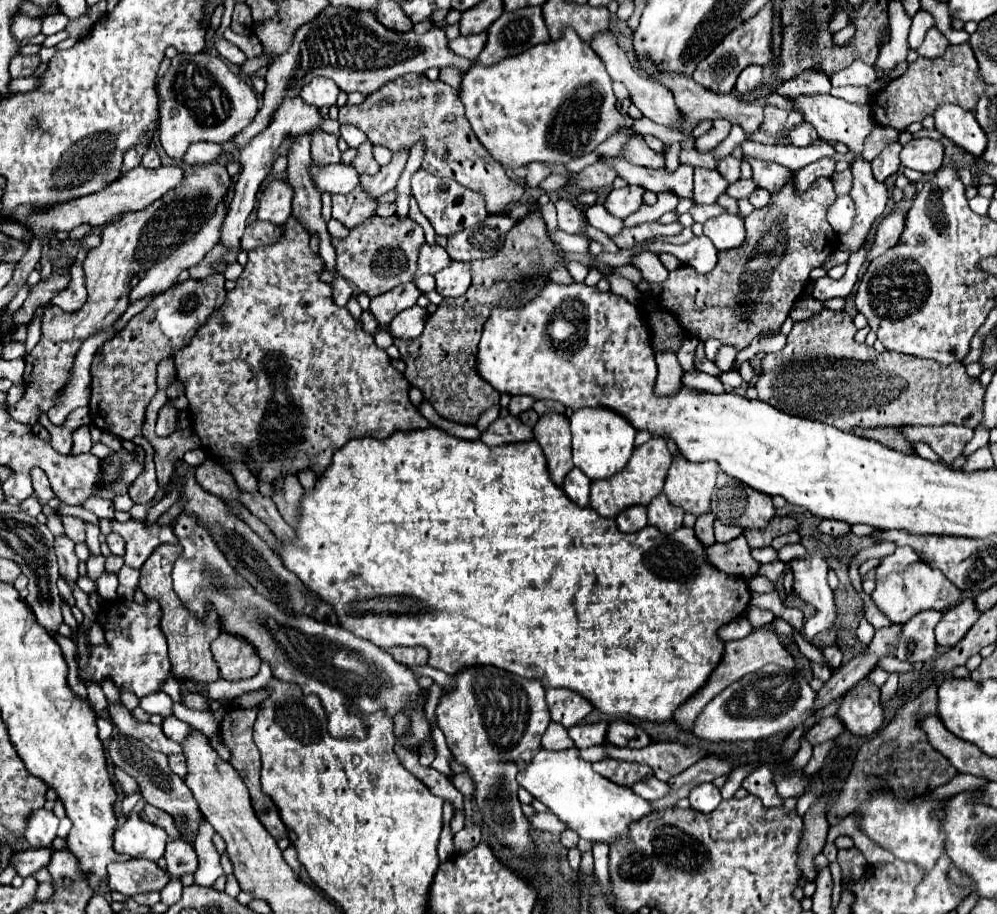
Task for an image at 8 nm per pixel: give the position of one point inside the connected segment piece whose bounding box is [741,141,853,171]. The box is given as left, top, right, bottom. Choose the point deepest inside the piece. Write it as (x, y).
(793, 157)

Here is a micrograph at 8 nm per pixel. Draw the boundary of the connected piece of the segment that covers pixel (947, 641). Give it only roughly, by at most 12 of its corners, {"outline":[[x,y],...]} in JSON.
{"outline":[[971,597],[947,609],[937,623],[941,647],[955,647],[979,619]]}

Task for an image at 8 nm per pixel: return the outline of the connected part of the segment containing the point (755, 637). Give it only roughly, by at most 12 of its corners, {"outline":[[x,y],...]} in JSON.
{"outline":[[767,627],[727,641],[709,681],[677,711],[685,731],[725,687],[767,663],[795,669]]}

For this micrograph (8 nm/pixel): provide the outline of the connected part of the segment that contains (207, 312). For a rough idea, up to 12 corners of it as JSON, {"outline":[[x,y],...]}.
{"outline":[[223,273],[187,279],[91,365],[93,425],[143,435],[159,361],[225,303]]}

